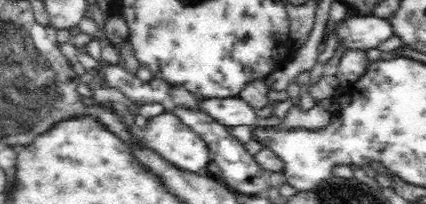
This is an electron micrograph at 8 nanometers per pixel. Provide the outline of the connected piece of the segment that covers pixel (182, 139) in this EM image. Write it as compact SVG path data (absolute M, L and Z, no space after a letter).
M164 111L162 114L147 120L142 132L142 138L146 140L151 150L155 150L167 162L176 166L181 171L188 171L197 175L210 175L207 173L207 165L212 162L207 143L193 132L181 119L171 111Z

